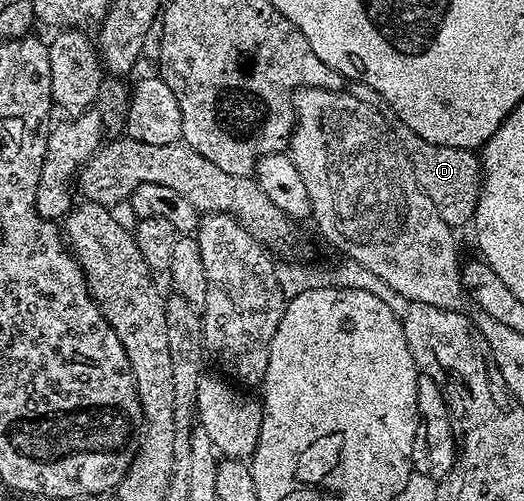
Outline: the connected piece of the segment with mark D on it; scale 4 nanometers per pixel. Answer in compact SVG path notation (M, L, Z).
M402 124L396 126L395 136L405 154L409 156L419 187L425 192L427 199L435 203L439 215L443 215L448 225L468 226L472 222L473 212L481 194L481 162L478 154L471 149L427 143L427 139L415 135L411 127Z

